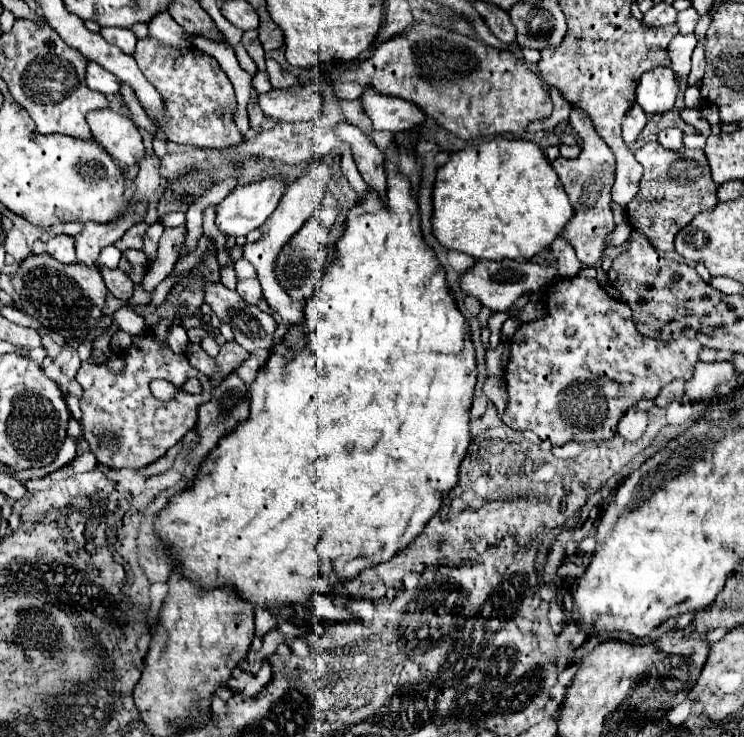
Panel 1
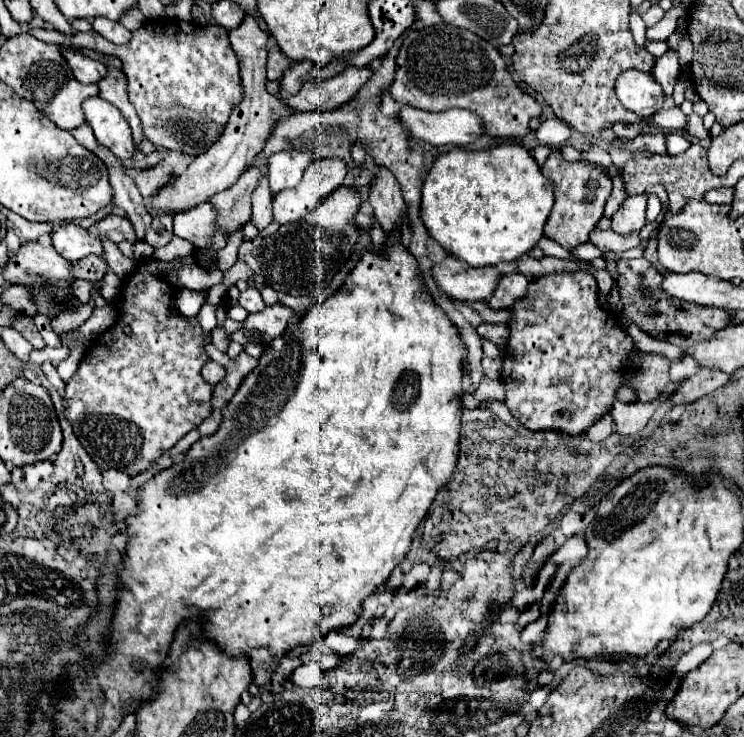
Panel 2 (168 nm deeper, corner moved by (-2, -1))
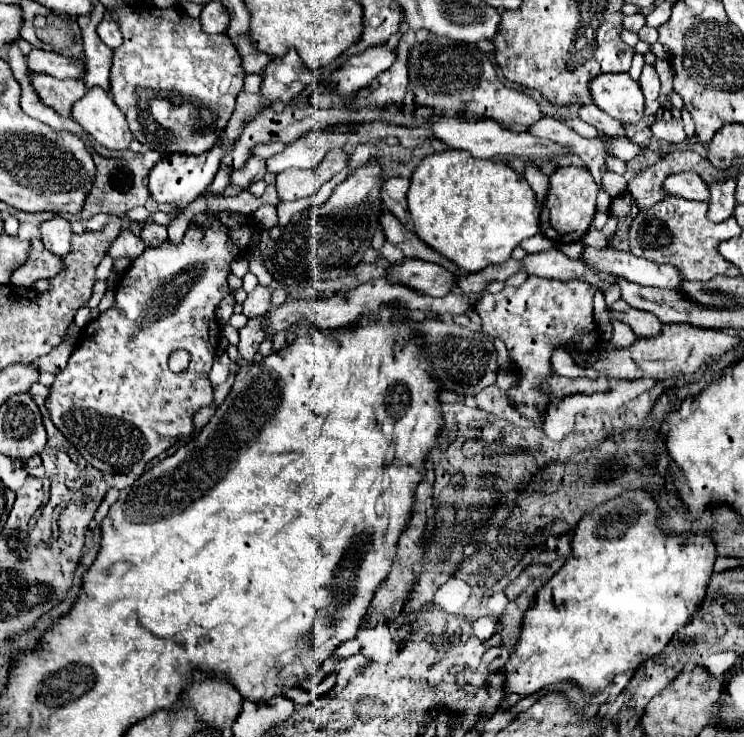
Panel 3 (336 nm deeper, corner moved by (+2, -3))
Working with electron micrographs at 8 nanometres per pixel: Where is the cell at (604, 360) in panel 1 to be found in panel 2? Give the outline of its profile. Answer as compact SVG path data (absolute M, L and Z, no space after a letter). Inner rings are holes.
M576 271L576 273L556 273L556 275L546 275L546 277L538 277L534 279L530 285L528 285L528 291L522 299L518 299L510 309L512 313L512 319L508 321L508 329L510 329L510 339L508 339L508 345L506 345L506 353L504 353L504 367L502 367L502 383L506 387L506 405L510 409L510 413L530 431L548 431L548 429L554 429L554 431L560 431L564 435L580 435L584 433L590 425L594 425L610 407L612 403L616 401L614 399L614 393L618 389L618 385L626 383L626 375L622 373L622 369L628 365L630 361L630 353L636 351L634 347L634 341L632 337L618 325L616 317L612 311L604 309L598 301L598 285L596 285L596 279L592 275L588 275L586 271Z

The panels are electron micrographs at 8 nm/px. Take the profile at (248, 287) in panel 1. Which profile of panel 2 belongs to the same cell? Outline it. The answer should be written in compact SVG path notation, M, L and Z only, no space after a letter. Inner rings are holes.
M248 287L246 291L240 293L240 305L248 311L248 313L256 313L256 311L262 311L266 305L262 301L262 295L256 287Z

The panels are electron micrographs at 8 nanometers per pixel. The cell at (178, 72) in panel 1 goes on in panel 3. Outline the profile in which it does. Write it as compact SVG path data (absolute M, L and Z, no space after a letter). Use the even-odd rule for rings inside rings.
M128 5L128 7L122 7L120 11L112 13L112 17L114 17L114 21L118 23L118 27L120 27L122 35L124 35L124 43L118 49L114 49L112 69L110 69L110 85L112 85L110 93L112 93L114 103L126 115L132 135L142 145L148 143L152 149L156 149L156 151L160 151L164 155L172 155L172 153L180 153L180 155L202 155L208 149L212 149L218 143L220 135L226 129L226 123L230 121L230 117L234 113L234 103L236 103L236 97L242 91L242 83L244 83L244 69L240 67L242 59L240 59L238 51L234 49L234 45L230 43L230 39L226 35L208 35L208 33L204 33L198 19L192 19L184 9L178 11L176 7L172 7L172 9L158 9L158 7L148 7L148 5L146 7L132 7L132 5Z

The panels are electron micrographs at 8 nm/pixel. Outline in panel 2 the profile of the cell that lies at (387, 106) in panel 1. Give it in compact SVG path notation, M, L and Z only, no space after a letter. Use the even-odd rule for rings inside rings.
M404 107L400 111L402 127L416 139L422 139L434 147L458 145L464 147L484 135L484 121L480 115L464 109L448 109L442 113L420 111L416 107Z

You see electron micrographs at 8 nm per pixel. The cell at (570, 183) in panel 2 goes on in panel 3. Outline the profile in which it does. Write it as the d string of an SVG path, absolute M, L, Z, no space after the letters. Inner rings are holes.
M558 167L550 175L550 189L546 203L540 213L540 231L556 243L574 243L580 241L596 213L596 195L598 185L588 169L584 167Z

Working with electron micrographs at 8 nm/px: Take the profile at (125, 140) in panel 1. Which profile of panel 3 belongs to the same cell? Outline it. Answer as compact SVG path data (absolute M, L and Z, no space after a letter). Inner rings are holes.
M92 87L72 107L72 117L90 133L102 147L112 151L130 149L132 133L124 113L116 107L112 97L100 87Z

